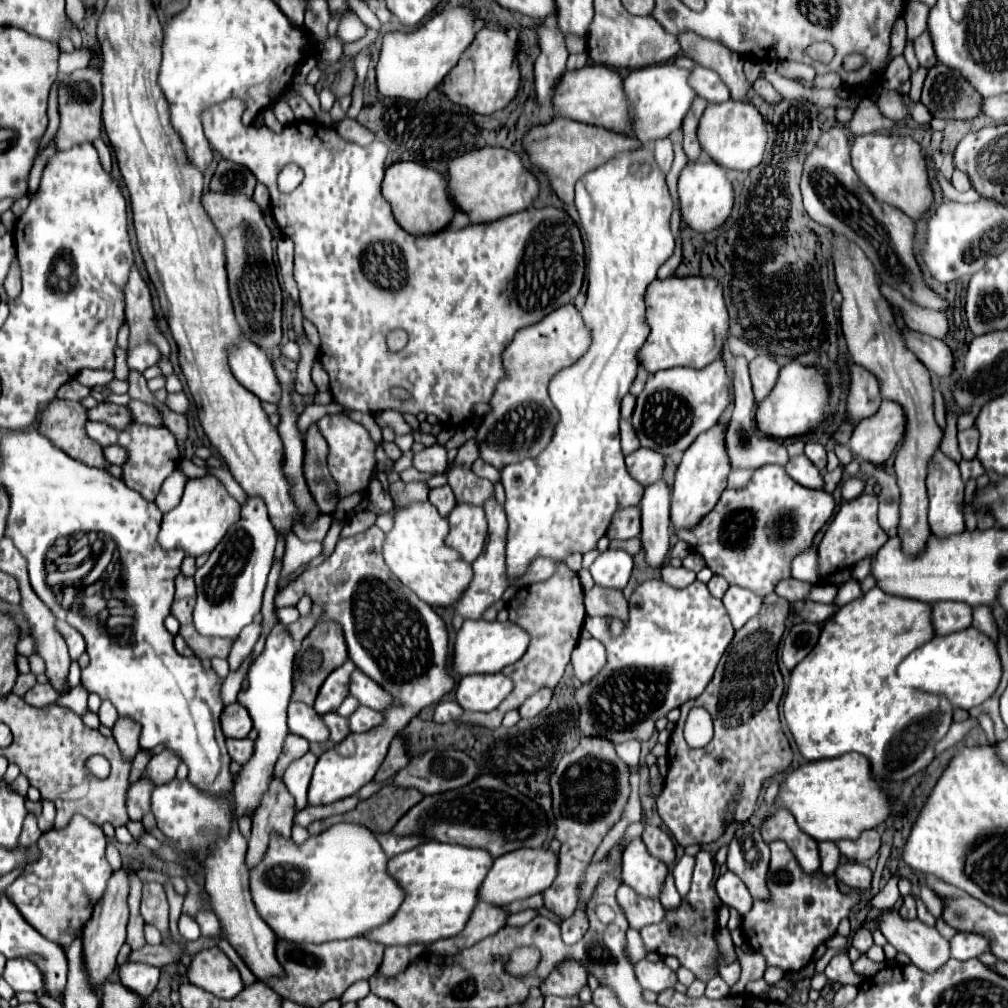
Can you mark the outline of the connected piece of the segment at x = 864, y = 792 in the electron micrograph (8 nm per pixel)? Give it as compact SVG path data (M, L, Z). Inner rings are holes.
M844 754L830 760L816 760L794 770L776 796L774 808L788 808L800 830L814 840L856 840L864 830L872 830L886 822L892 814L892 796L872 778L868 758L860 754Z

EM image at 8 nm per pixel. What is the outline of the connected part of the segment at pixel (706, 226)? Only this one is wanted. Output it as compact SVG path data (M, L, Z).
M692 162L686 164L678 178L680 208L686 224L698 232L710 232L724 224L734 206L734 190L726 176L726 170L714 162Z

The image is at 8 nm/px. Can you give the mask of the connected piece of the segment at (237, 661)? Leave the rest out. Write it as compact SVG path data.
M260 623L248 624L248 626L240 632L238 642L234 644L234 648L232 648L230 656L228 656L230 672L238 670L238 668L242 666L242 662L250 656L252 648L254 648L254 644L256 644L256 640L258 640L258 636L260 636Z

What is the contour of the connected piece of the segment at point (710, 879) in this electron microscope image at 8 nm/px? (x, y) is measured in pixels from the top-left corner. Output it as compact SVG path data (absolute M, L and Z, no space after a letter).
M700 852L696 856L696 868L692 874L692 888L682 904L676 910L666 912L666 920L660 924L650 924L640 930L642 940L650 952L658 952L662 956L676 956L680 964L696 974L698 980L708 982L716 976L712 972L712 964L720 964L718 944L716 944L716 910L718 910L718 894L714 890L714 860L710 852Z

